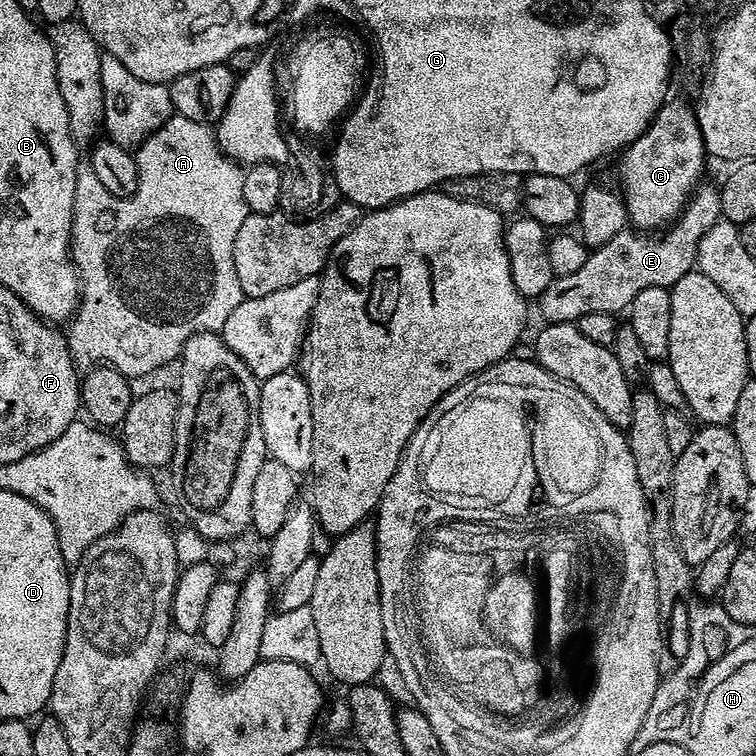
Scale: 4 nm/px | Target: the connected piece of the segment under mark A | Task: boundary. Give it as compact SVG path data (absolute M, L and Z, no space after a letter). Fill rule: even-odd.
M173 115L161 126L155 134L143 141L135 151L136 165L138 166L138 190L132 197L119 197L102 186L98 181L98 174L90 166L80 166L76 170L76 189L74 190L74 214L72 215L72 247L70 255L76 264L76 272L80 275L80 307L76 309L66 328L68 349L72 359L81 369L87 370L93 366L107 366L116 368L123 376L148 376L168 363L175 361L180 351L196 332L219 333L224 327L226 318L245 300L244 291L238 282L238 270L234 270L234 240L238 236L239 227L248 217L249 210L244 200L243 167L223 155L216 140L215 131L206 122L194 122L190 118ZM166 184L172 186L172 212L152 212L154 204L156 210L162 206L162 198L166 204Z

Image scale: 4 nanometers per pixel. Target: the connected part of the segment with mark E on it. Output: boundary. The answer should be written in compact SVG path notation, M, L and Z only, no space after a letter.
M701 183L680 216L659 234L649 234L643 230L625 230L614 234L610 242L589 251L586 263L575 274L555 277L538 297L540 312L545 316L543 319L550 324L571 324L582 318L582 314L620 314L631 308L634 298L650 286L671 289L678 278L696 268L698 242L702 242L702 234L706 234L706 230L710 230L710 226L714 226L719 219L719 187L715 183Z

